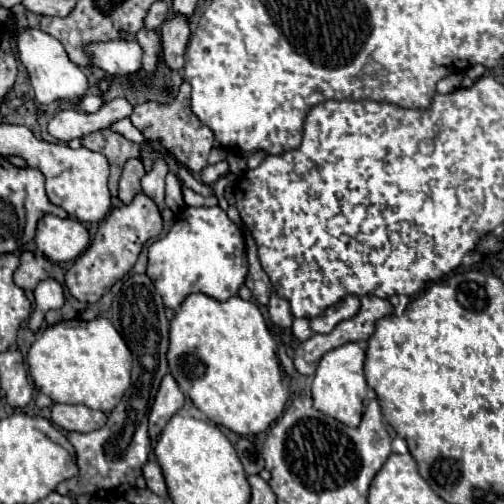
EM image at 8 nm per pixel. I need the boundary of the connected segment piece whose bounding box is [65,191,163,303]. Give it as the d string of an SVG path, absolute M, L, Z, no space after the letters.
M137 193L131 205L121 205L111 211L111 215L105 217L105 221L99 225L95 239L91 241L89 249L75 259L71 269L67 271L65 285L69 293L83 301L83 303L97 303L101 295L105 295L119 279L123 279L129 269L135 265L141 247L147 239L159 237L163 231L163 219L159 207L155 207L153 199L147 199L147 195Z

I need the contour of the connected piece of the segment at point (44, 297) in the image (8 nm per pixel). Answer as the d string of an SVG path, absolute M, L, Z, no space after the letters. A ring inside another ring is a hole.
M45 279L37 285L35 289L35 311L31 315L31 321L29 321L29 327L33 331L39 329L41 321L43 321L43 315L49 311L49 309L59 309L63 305L65 297L63 297L63 287L61 283L57 283L55 279Z

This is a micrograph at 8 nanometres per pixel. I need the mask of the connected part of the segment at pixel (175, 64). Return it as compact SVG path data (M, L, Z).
M173 15L173 19L167 19L167 21L161 25L163 59L165 59L165 65L167 65L169 69L173 69L173 71L183 69L183 65L185 65L183 53L185 53L189 35L191 35L189 23L187 23L187 19L181 17L181 15Z

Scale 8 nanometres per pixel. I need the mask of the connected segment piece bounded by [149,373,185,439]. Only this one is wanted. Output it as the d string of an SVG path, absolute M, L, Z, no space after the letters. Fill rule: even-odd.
M167 373L159 385L155 403L151 407L151 415L149 415L149 435L151 439L155 439L161 429L167 425L167 421L183 407L185 403L185 395L179 389L175 377L171 373Z

